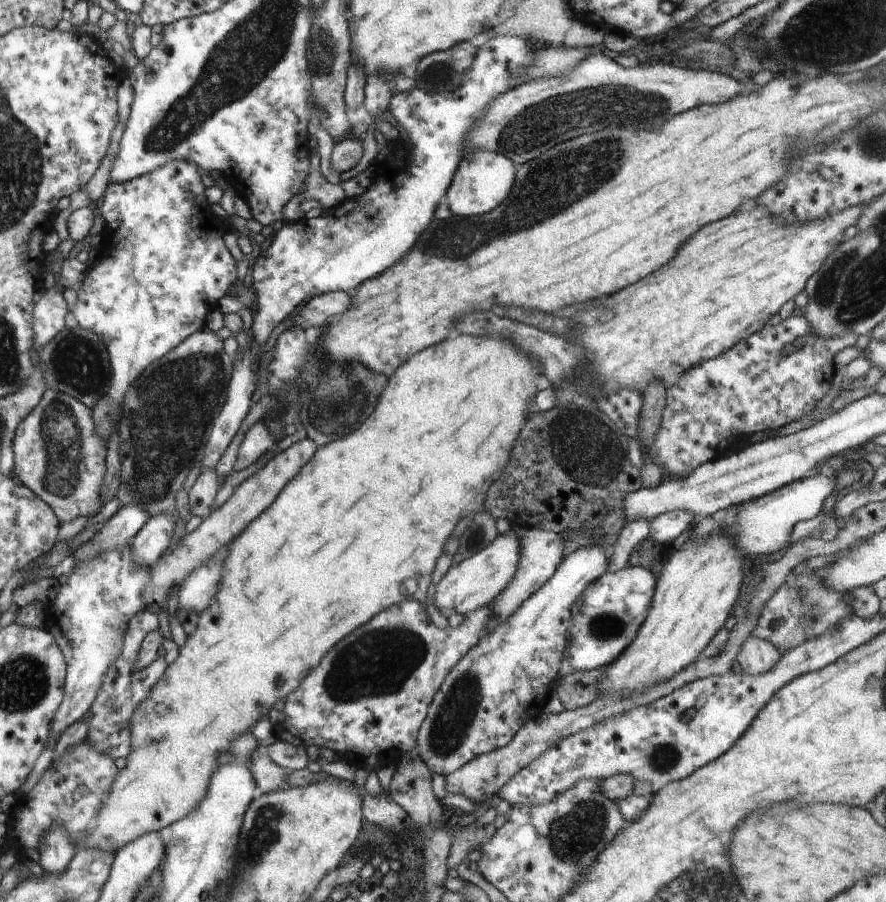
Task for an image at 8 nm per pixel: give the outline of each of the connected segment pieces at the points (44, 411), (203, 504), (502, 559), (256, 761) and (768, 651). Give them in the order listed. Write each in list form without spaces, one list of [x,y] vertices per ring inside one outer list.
[[[50,388],[45,391],[46,400],[33,408],[34,416],[17,428],[18,440],[13,440],[13,452],[18,456],[18,480],[41,497],[63,524],[100,511],[107,447],[96,432],[93,409],[66,393]]]
[[[215,470],[201,472],[188,492],[191,514],[204,520],[211,513],[210,508],[219,489],[219,479]]]
[[[516,533],[499,534],[490,546],[486,546],[470,558],[463,559],[450,567],[444,578],[435,586],[434,606],[439,608],[442,616],[449,618],[453,612],[464,616],[466,612],[474,612],[478,608],[492,604],[494,598],[514,578],[518,568],[519,555],[520,540],[518,540]]]
[[[264,747],[256,748],[256,752],[250,754],[248,768],[250,768],[252,780],[256,784],[253,800],[264,796],[264,794],[289,788],[286,786],[286,774],[288,774],[288,771],[282,768],[282,766],[274,764],[272,758],[266,754]]]
[[[753,635],[744,641],[737,656],[742,674],[752,676],[770,672],[780,659],[781,654],[774,644]]]

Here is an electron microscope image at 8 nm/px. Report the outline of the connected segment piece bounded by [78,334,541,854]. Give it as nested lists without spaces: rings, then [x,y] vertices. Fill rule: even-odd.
[[[460,334],[452,340],[448,338],[442,344],[434,344],[410,356],[408,362],[404,362],[398,372],[394,372],[394,376],[388,380],[374,408],[374,414],[364,424],[360,424],[356,432],[350,432],[348,436],[336,440],[336,444],[332,442],[318,447],[310,462],[302,466],[302,470],[284,486],[276,500],[229,544],[222,564],[222,580],[218,580],[218,592],[214,600],[199,615],[196,630],[188,635],[184,645],[179,648],[176,660],[167,664],[162,676],[150,688],[144,702],[130,716],[130,754],[126,756],[126,766],[122,768],[108,798],[102,804],[93,830],[85,840],[78,842],[79,847],[93,846],[102,852],[116,854],[126,844],[150,832],[160,832],[165,826],[186,818],[204,800],[210,786],[210,778],[219,765],[217,757],[220,753],[230,750],[230,742],[234,740],[234,736],[242,732],[246,734],[246,730],[254,728],[256,722],[268,714],[278,700],[284,700],[292,694],[302,684],[304,677],[314,668],[318,668],[322,656],[326,656],[326,652],[334,648],[334,644],[338,644],[344,636],[366,624],[378,612],[404,600],[417,600],[426,609],[431,576],[442,555],[442,548],[462,516],[474,516],[485,510],[486,492],[492,482],[498,480],[506,462],[510,460],[512,446],[528,418],[528,404],[536,392],[534,380],[540,374],[540,364],[536,360],[530,360],[530,356],[526,356],[524,350],[520,350],[514,342],[508,342],[508,338],[478,338]],[[158,704],[163,704],[166,708],[159,712],[156,710]]]

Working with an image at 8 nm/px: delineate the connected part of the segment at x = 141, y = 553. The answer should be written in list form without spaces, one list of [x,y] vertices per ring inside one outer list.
[[[170,514],[152,516],[129,544],[140,568],[152,569],[169,548],[177,519]]]

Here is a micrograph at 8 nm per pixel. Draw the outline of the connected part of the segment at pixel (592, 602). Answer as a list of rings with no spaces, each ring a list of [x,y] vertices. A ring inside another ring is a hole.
[[[631,563],[628,568],[618,572],[604,573],[594,579],[582,592],[582,600],[578,606],[578,614],[571,618],[572,624],[568,629],[570,642],[568,642],[568,660],[572,668],[578,670],[596,670],[597,668],[608,667],[624,652],[630,643],[636,638],[638,629],[646,620],[650,612],[654,591],[656,590],[657,571],[640,567]]]

